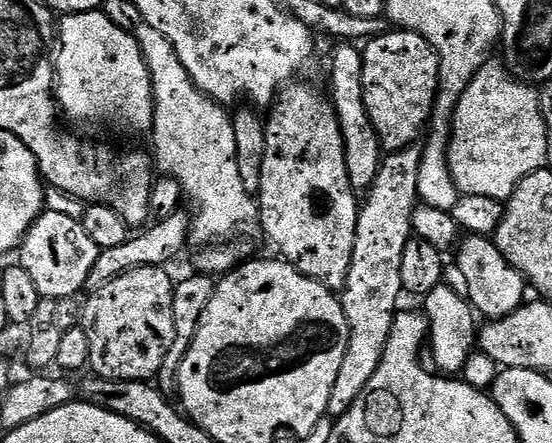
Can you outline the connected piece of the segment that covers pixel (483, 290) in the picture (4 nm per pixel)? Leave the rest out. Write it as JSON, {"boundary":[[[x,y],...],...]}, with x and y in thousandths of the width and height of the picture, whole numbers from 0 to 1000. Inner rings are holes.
{"boundary":[[[846,528],[828,551],[828,576],[830,612],[837,619],[839,634],[844,637],[841,664],[868,713],[882,722],[909,720],[915,711],[926,711],[931,700],[947,691],[955,673],[951,670],[953,657],[957,659],[953,628],[926,598],[913,580],[913,571],[906,571],[893,537]]]}

